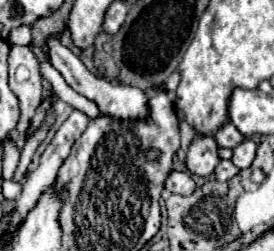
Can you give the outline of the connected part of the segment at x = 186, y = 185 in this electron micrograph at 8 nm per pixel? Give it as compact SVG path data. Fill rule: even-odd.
M170 171L166 177L164 187L170 193L178 193L178 195L190 195L196 189L196 183L192 181L190 173L182 173L182 171Z

